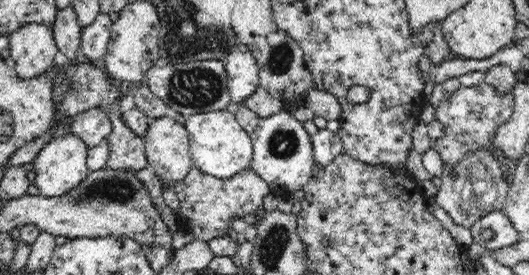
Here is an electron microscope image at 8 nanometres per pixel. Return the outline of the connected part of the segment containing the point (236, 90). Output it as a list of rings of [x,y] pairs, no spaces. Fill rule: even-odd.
[[[238,43],[225,64],[231,99],[235,103],[244,102],[260,88],[260,71],[256,59],[245,44]]]

